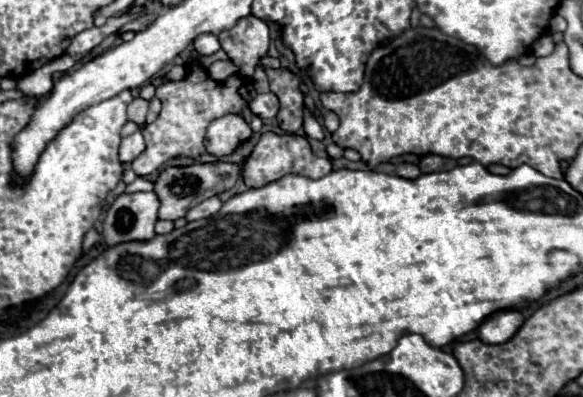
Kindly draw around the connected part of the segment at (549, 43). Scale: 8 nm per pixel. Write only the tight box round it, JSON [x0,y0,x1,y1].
[532,33,554,57]

